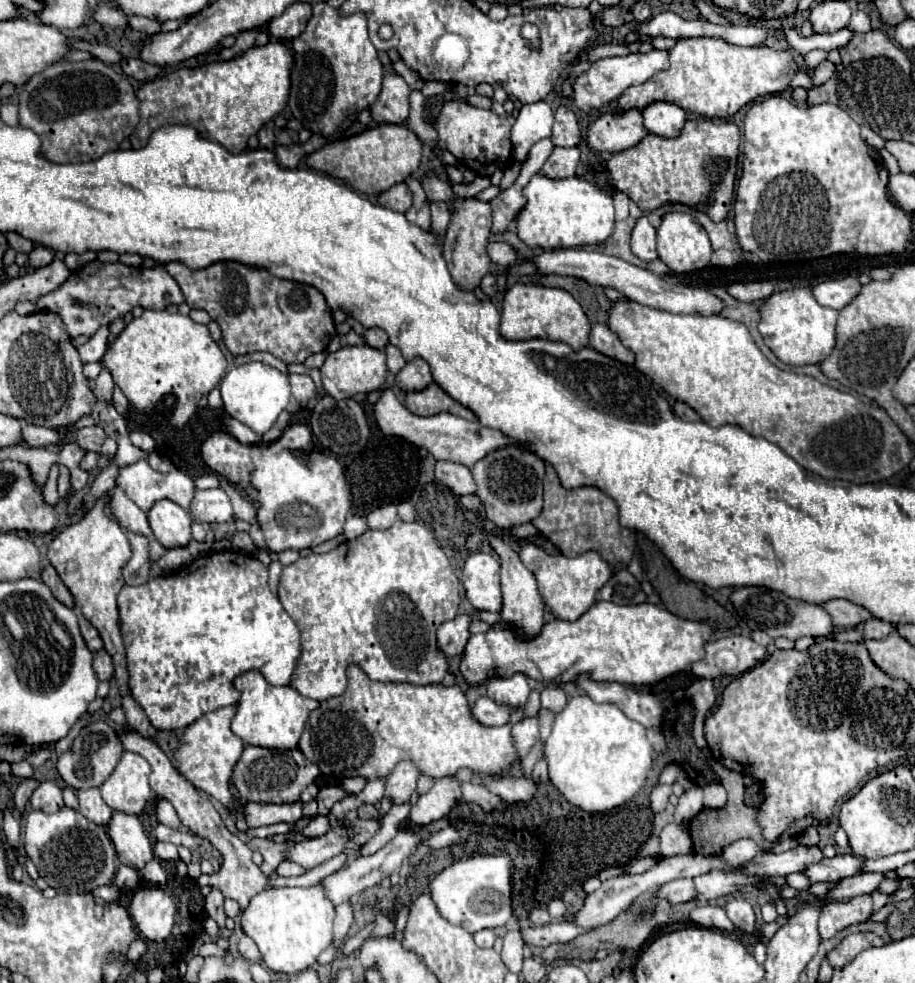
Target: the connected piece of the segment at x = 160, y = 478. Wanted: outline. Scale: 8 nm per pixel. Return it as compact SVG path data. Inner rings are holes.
M145 460L123 468L117 476L117 484L125 490L127 498L133 500L143 512L149 512L151 506L163 498L187 510L195 492L193 480L181 470L161 474L155 472Z

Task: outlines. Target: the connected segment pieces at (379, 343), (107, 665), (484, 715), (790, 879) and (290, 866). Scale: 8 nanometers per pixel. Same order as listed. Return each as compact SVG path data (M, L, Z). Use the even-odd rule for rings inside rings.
M369 328L367 332L365 332L365 342L369 344L369 346L373 346L373 348L377 348L377 350L385 350L385 346L387 346L387 334L381 330L381 328Z
M99 650L93 654L93 668L95 668L99 682L107 682L113 678L113 662L105 650Z
M481 696L473 706L471 706L471 716L483 724L483 726L503 726L509 722L509 708L499 706L487 696Z
M797 872L797 874L789 874L785 880L787 880L787 884L789 884L791 888L795 888L795 890L805 890L805 888L811 886L809 880L807 880L807 876L801 874L801 872Z
M281 862L277 866L277 874L279 876L301 876L305 872L309 872L309 870L307 868L299 868L299 864L295 864L295 862Z

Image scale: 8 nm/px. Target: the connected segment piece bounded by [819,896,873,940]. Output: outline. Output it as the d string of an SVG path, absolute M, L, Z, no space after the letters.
M859 896L853 898L845 904L827 904L823 908L821 920L819 920L819 934L823 940L833 938L837 932L853 926L853 924L861 924L869 918L873 908L871 896Z

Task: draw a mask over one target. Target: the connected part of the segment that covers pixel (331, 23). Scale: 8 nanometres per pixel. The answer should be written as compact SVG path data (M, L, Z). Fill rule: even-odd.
M327 2L313 4L313 16L307 28L301 32L299 38L291 42L293 50L293 68L291 68L291 90L289 90L289 108L297 120L301 120L313 132L323 136L333 134L339 124L353 112L367 110L377 94L381 92L381 78L383 66L377 58L377 50L369 40L367 34L367 16L357 12L353 16L341 16L339 8L331 8Z

